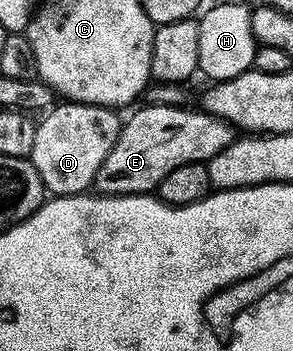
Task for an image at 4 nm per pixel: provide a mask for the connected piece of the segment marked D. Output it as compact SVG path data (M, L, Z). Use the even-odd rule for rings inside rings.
M68 101L67 106L56 105L38 119L33 148L29 157L37 176L41 176L43 189L48 195L82 194L90 191L95 177L105 164L105 156L117 144L121 118L110 106L90 106L84 102Z

